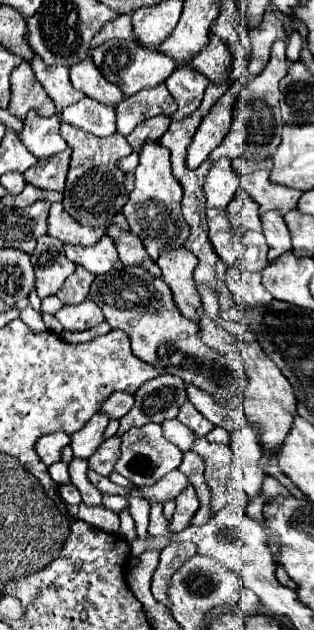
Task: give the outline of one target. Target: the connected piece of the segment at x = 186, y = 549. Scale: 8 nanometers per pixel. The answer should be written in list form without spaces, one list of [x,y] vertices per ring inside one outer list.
[[[172,542],[170,546],[166,546],[160,554],[160,564],[152,576],[152,594],[158,602],[168,604],[168,596],[166,596],[166,588],[168,588],[168,580],[174,574],[174,570],[178,570],[178,566],[182,566],[182,562],[186,562],[186,558],[196,554],[196,546],[194,542]]]

